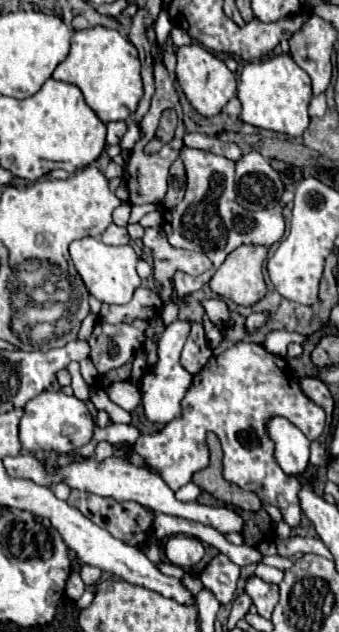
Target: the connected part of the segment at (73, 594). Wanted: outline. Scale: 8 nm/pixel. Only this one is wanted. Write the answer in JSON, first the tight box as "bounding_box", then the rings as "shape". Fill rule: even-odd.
{"bounding_box":[66,572,86,600],"shape":[[[72,572],[70,578],[68,578],[68,582],[66,582],[66,594],[68,594],[72,600],[78,600],[78,598],[84,594],[84,590],[86,590],[86,586],[84,586],[80,574],[78,574],[78,572]]]}

